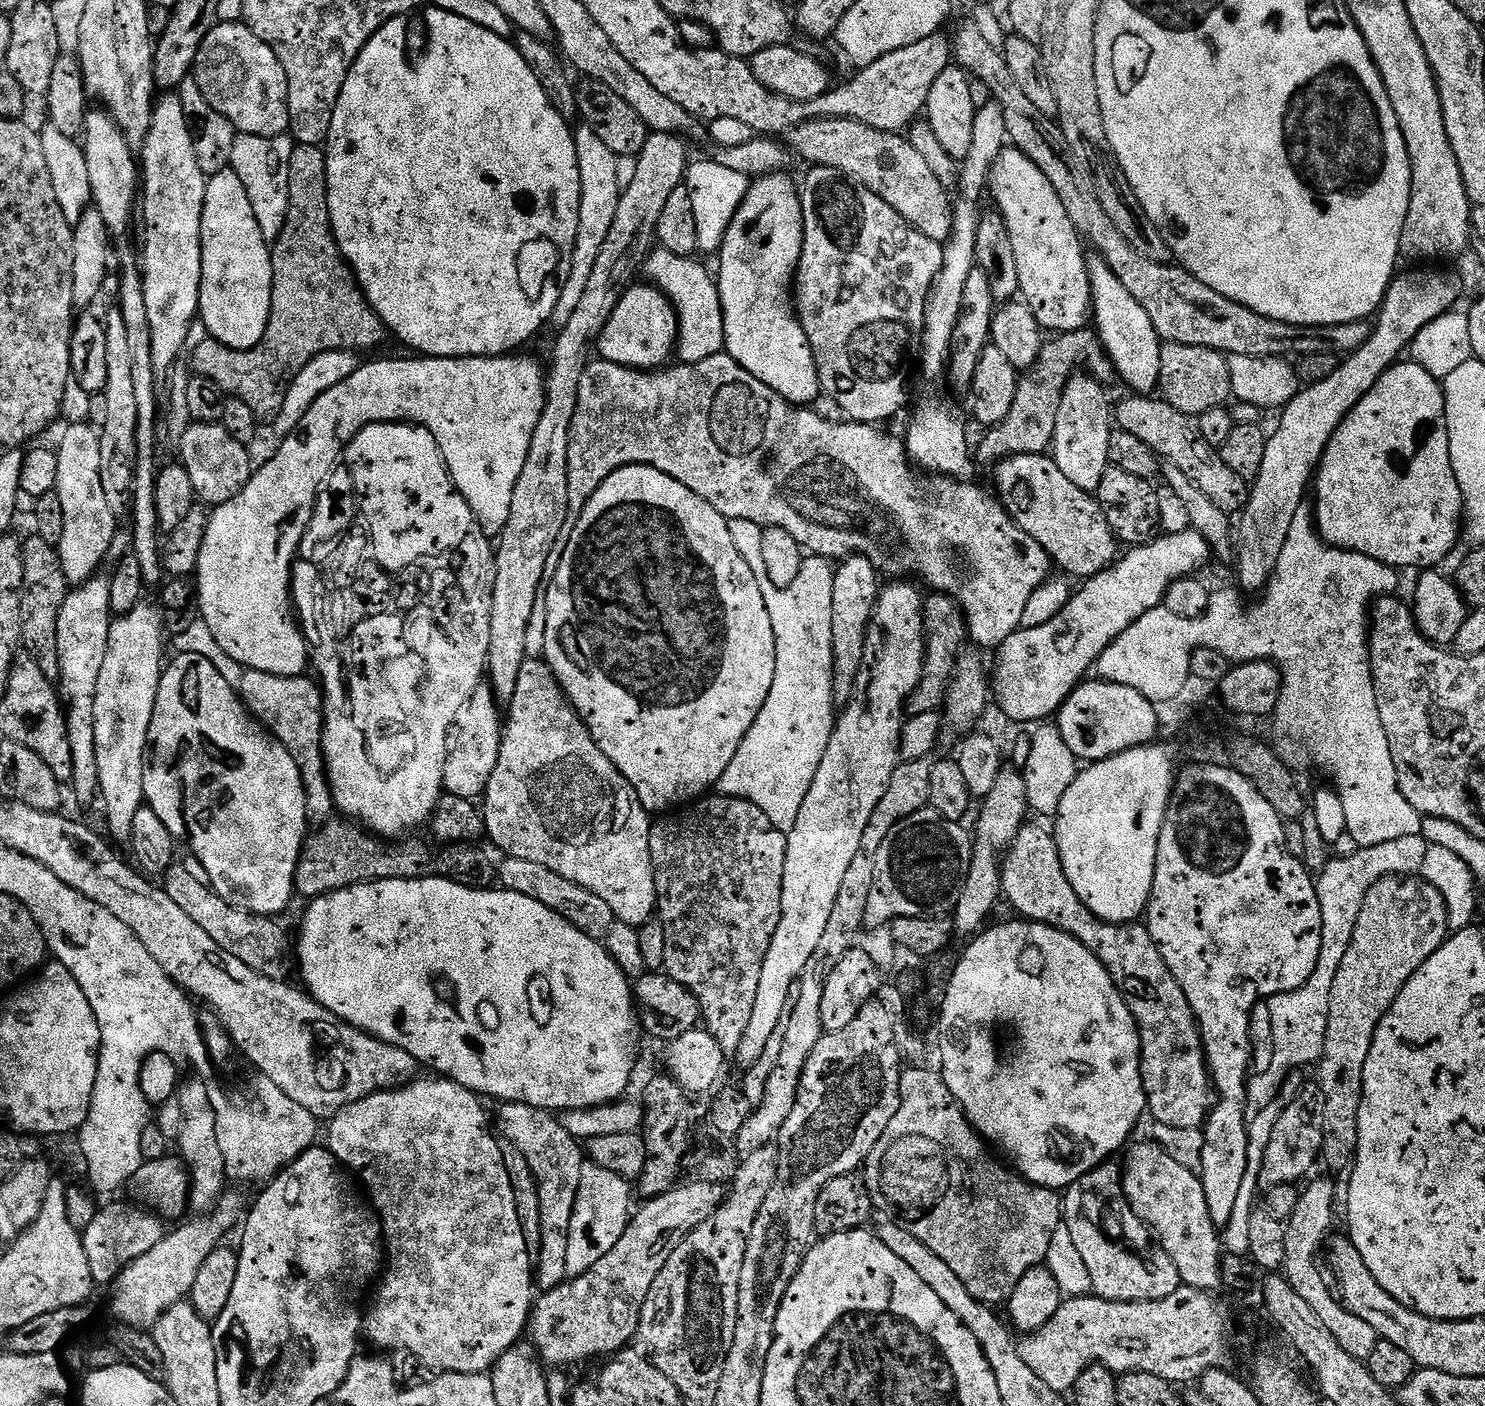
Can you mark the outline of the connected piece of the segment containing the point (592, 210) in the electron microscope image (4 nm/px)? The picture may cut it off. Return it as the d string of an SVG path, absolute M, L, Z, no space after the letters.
M577 127L574 132L576 138L576 153L578 154L578 170L580 171L580 209L578 210L578 234L574 242L574 254L570 262L568 275L560 285L558 306L554 306L551 323L557 329L566 326L582 299L586 281L594 270L594 262L598 253L602 251L602 242L606 242L606 233L610 230L610 222L614 222L614 210L618 210L618 202L622 191L622 176L618 157L612 153L610 146L599 141L598 136L588 128Z

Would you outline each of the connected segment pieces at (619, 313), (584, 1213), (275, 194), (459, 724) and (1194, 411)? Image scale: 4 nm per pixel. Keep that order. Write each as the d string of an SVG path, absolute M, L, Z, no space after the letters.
M633 283L618 306L614 306L614 314L610 314L610 322L606 322L598 341L598 356L618 366L659 370L673 359L677 347L677 316L672 303L659 287L643 283Z
M585 1163L582 1178L578 1178L574 1214L570 1218L570 1246L566 1249L566 1274L569 1278L586 1274L594 1262L606 1258L606 1254L618 1246L618 1238L622 1238L634 1212L632 1192L634 1196L633 1185L618 1174L602 1170L602 1166L597 1164Z
M240 134L237 135L234 142L234 154L230 167L233 172L238 174L238 178L242 178L242 186L246 186L246 194L250 194L250 206L254 206L254 218L258 218L262 238L269 242L275 242L278 234L282 234L282 226L290 202L290 154L293 147L294 141L288 134L275 136L274 138Z
M481 682L466 698L462 710L448 733L448 753L444 763L443 782L447 795L474 800L481 797L489 784L494 766L498 766L502 735L502 708L487 683Z
M1161 343L1161 370L1158 385L1159 395L1174 410L1195 418L1206 410L1223 408L1233 399L1229 359L1222 352L1206 346Z

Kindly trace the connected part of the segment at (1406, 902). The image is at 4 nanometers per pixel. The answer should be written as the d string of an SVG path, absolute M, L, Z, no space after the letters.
M1387 876L1369 890L1362 902L1362 910L1358 914L1358 922L1354 926L1354 934L1346 950L1346 958L1342 958L1342 966L1338 966L1338 974L1334 978L1324 1049L1318 1061L1320 1113L1324 1119L1320 1160L1332 1172L1340 1172L1343 1168L1344 1171L1351 1169L1356 1158L1358 1110L1364 1089L1364 1067L1370 1054L1370 1046L1374 1042L1374 1034L1382 1018L1398 998L1402 986L1410 982L1410 978L1423 966L1426 958L1437 952L1449 935L1448 911L1442 898L1430 885L1424 883L1423 879Z

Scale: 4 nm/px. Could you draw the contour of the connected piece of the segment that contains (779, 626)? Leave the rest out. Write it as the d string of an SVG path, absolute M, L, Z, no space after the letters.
M809 555L802 562L800 573L788 588L776 588L770 583L763 585L764 601L770 614L770 622L774 630L776 643L776 665L774 666L774 682L770 686L770 694L758 714L754 718L754 726L740 743L730 766L722 774L718 785L721 796L733 796L739 800L749 800L779 832L788 833L798 818L798 810L802 810L802 802L806 802L806 794L814 782L814 774L818 774L818 766L822 762L822 754L826 754L826 746L832 737L834 712L832 716L832 606L834 602L833 565L825 557Z

